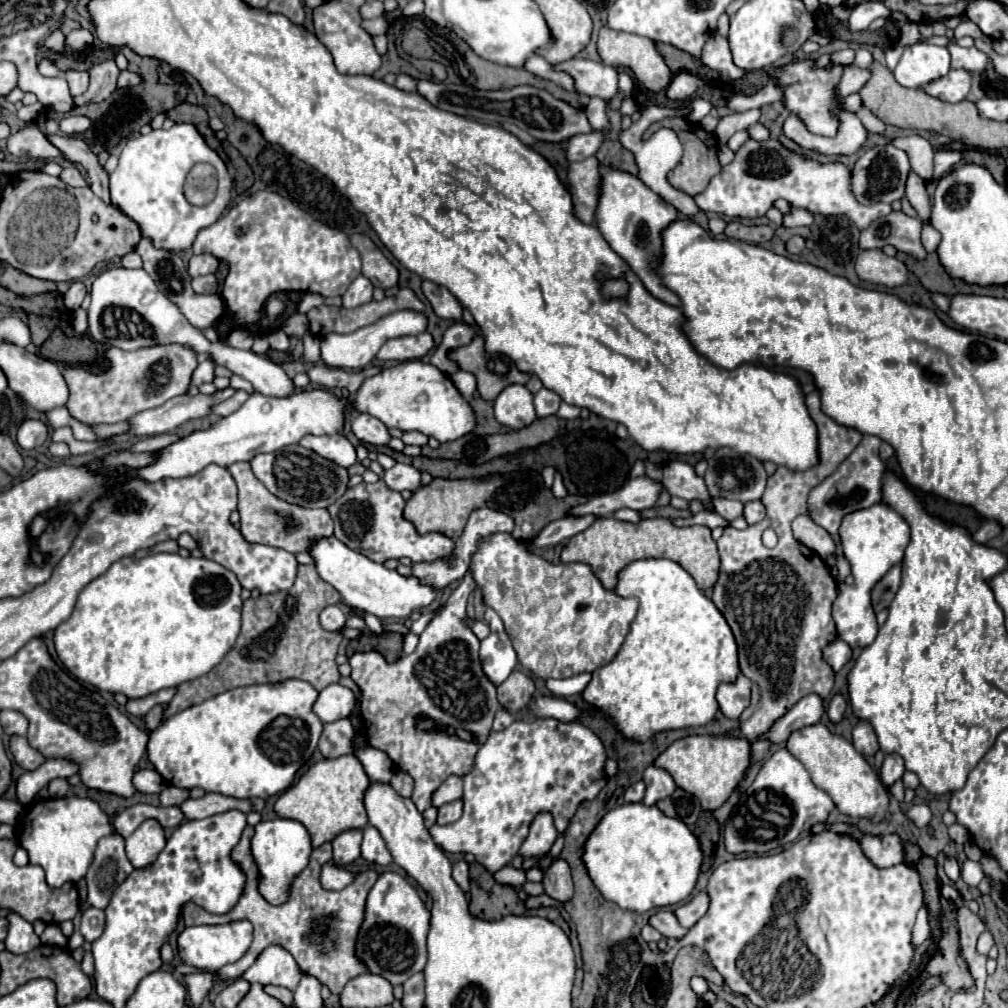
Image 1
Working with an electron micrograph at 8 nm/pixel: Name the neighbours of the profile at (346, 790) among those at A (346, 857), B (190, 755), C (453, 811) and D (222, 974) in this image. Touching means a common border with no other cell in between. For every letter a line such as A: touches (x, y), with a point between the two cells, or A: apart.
A: touches (345, 831)
B: touches (286, 789)
C: apart
D: touches (322, 844)

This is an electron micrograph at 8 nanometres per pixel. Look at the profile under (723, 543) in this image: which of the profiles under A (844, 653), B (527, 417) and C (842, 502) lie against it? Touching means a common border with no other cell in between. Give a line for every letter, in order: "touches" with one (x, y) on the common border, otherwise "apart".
A: touches (822, 652)
B: apart
C: touches (830, 474)

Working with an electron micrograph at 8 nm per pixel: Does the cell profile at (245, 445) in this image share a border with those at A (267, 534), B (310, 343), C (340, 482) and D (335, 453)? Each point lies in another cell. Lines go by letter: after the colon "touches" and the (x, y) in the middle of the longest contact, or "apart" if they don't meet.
A: touches (238, 461)
B: apart
C: touches (273, 451)
D: touches (318, 434)

